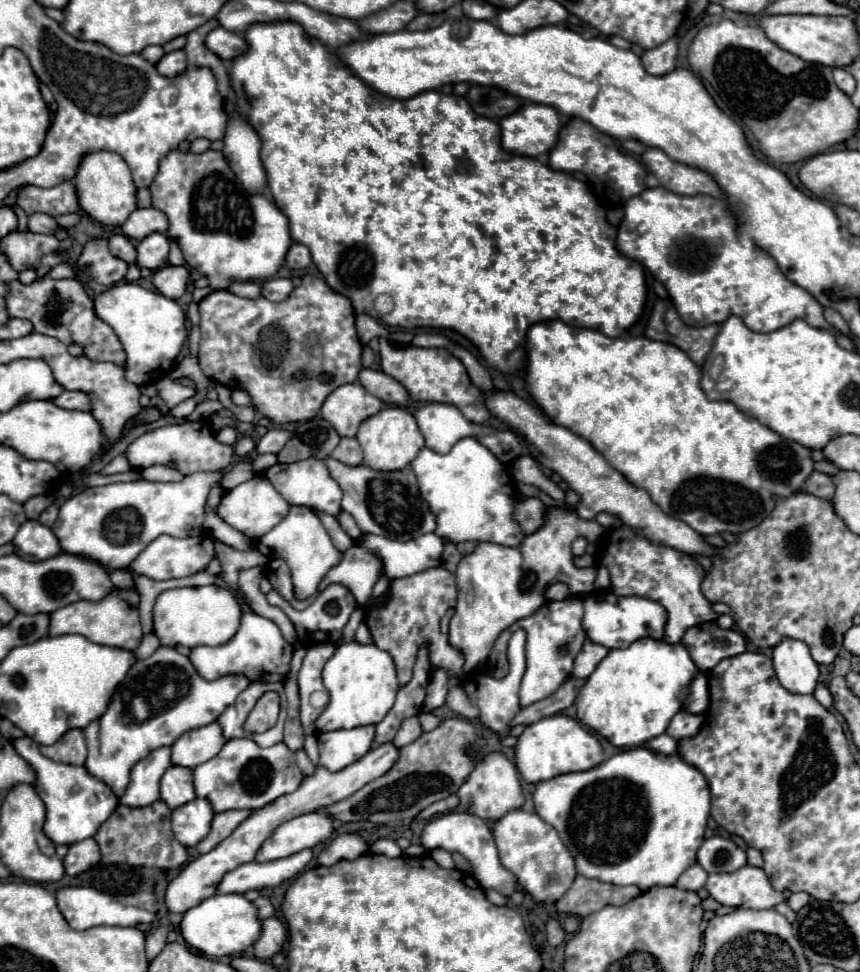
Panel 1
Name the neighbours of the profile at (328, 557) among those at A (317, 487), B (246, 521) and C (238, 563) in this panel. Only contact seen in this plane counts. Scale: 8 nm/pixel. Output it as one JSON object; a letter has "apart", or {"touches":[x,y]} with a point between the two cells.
{"A":{"touches":[304,506]},"B":{"touches":[275,525]},"C":{"touches":[261,551]}}

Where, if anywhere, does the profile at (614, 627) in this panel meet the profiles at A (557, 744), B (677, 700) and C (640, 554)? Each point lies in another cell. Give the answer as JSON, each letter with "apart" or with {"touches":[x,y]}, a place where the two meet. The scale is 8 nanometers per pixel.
{"A":"apart","B":{"touches":[636,640]},"C":{"touches":[646,598]}}

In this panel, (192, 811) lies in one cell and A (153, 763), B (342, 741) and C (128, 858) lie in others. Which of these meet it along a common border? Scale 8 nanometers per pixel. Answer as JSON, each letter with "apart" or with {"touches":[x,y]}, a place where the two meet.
{"A":"apart","B":"apart","C":{"touches":[173,832]}}

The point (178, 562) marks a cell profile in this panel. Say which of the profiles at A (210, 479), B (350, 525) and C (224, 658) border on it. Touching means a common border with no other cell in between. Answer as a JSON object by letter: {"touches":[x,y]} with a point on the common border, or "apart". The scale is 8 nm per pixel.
{"A":{"touches":[159,536]},"B":"apart","C":"apart"}

